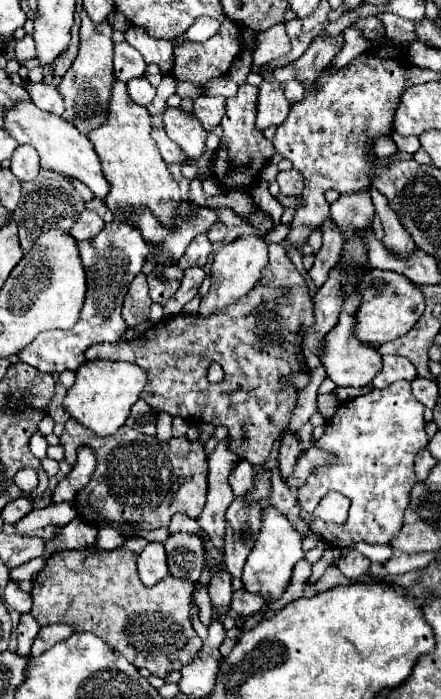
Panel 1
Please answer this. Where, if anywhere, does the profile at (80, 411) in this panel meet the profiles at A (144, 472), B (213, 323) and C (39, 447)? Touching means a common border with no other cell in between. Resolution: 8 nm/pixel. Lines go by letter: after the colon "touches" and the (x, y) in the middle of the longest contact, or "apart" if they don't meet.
A: touches (92, 430)
B: touches (127, 362)
C: apart

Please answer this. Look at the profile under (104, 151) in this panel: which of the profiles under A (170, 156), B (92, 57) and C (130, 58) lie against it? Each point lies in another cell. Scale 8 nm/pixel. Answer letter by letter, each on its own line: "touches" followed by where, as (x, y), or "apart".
A: touches (157, 147)
B: touches (107, 110)
C: touches (121, 81)

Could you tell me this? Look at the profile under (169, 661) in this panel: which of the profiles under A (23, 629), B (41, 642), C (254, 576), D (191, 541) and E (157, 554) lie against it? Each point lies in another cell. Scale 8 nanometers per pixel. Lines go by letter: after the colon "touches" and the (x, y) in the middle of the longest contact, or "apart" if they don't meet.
A: touches (35, 619)
B: touches (60, 623)
C: apart
D: touches (183, 577)
E: touches (141, 579)

